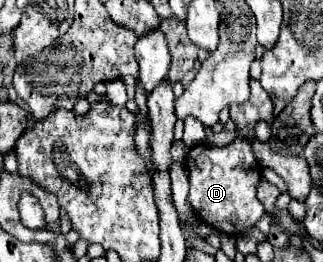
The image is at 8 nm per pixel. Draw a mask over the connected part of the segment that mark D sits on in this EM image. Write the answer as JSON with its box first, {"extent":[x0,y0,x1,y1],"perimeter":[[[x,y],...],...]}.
{"extent":[187,80,273,234],"perimeter":[[[251,80],[251,96],[241,106],[239,116],[235,116],[237,138],[225,148],[210,148],[202,144],[191,148],[187,154],[187,172],[191,186],[189,206],[205,224],[225,234],[243,234],[243,230],[253,228],[257,220],[265,214],[263,204],[255,196],[261,174],[251,150],[251,138],[255,136],[255,124],[259,120],[273,120],[273,100],[261,88],[259,80]]]}

